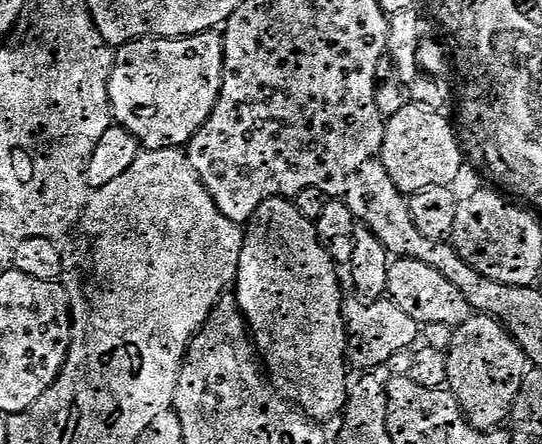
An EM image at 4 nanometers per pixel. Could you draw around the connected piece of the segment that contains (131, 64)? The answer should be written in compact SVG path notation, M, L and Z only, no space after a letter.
M131 40L115 52L110 82L114 114L122 117L126 128L139 133L142 147L151 152L190 144L219 101L215 95L215 88L223 88L215 80L219 68L191 64L187 60L191 43L192 40L187 44L137 44Z

